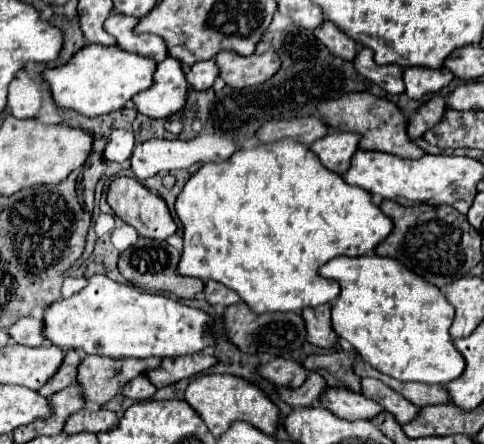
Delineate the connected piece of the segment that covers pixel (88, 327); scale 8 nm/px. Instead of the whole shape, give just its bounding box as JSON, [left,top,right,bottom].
[44,275,214,359]

